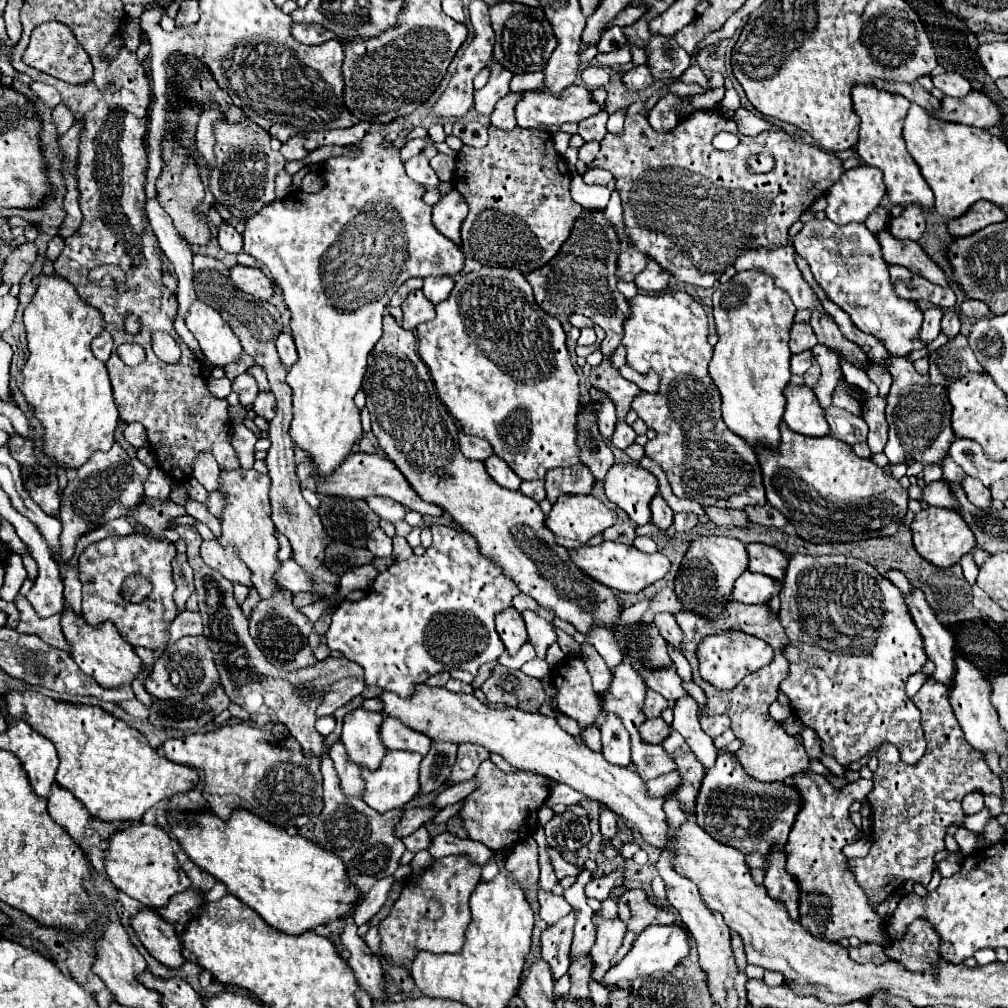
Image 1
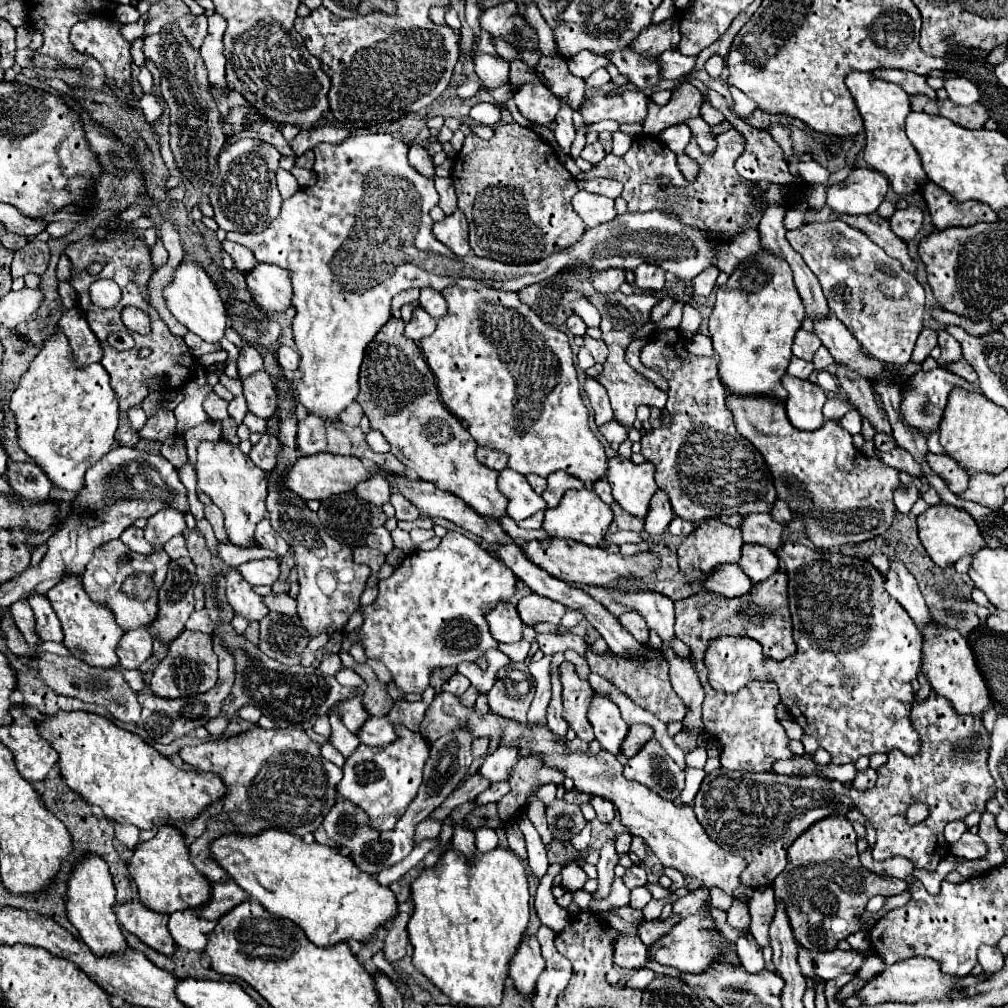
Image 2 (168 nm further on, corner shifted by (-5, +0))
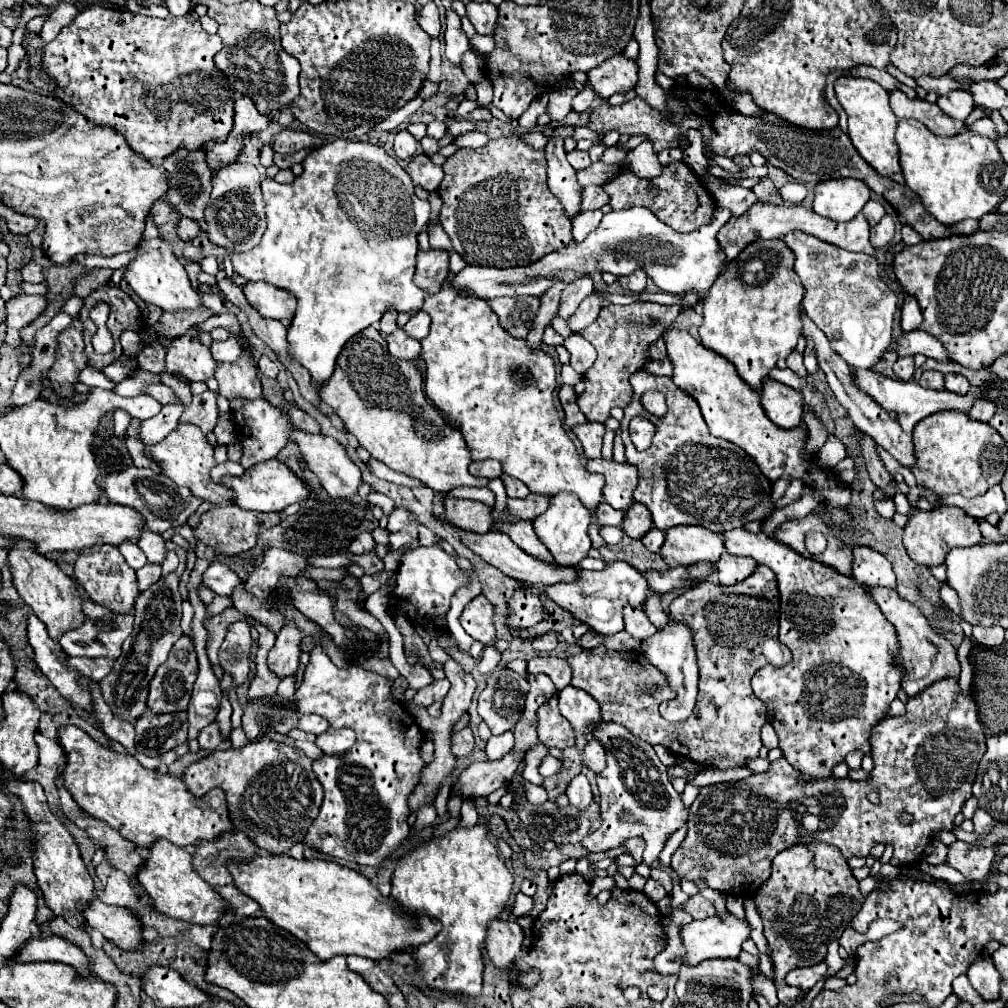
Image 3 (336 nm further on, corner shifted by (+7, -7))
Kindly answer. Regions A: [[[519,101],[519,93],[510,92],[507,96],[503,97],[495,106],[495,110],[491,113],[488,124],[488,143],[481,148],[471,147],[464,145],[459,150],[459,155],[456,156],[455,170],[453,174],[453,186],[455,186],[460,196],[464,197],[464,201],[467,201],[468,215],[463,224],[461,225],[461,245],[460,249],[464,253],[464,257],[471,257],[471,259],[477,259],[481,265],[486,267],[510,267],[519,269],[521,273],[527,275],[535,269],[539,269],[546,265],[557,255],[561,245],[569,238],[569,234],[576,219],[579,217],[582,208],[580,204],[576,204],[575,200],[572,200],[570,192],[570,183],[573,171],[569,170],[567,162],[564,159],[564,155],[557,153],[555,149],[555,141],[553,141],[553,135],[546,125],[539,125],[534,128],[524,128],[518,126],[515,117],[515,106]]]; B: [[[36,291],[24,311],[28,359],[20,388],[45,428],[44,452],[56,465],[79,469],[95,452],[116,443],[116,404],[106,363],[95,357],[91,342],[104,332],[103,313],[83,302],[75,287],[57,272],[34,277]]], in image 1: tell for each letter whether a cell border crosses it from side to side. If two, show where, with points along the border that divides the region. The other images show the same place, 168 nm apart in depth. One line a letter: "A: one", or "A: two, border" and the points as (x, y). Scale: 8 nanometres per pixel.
A: two, border (489, 124), (494, 124), (507, 130), (518, 126)
B: one

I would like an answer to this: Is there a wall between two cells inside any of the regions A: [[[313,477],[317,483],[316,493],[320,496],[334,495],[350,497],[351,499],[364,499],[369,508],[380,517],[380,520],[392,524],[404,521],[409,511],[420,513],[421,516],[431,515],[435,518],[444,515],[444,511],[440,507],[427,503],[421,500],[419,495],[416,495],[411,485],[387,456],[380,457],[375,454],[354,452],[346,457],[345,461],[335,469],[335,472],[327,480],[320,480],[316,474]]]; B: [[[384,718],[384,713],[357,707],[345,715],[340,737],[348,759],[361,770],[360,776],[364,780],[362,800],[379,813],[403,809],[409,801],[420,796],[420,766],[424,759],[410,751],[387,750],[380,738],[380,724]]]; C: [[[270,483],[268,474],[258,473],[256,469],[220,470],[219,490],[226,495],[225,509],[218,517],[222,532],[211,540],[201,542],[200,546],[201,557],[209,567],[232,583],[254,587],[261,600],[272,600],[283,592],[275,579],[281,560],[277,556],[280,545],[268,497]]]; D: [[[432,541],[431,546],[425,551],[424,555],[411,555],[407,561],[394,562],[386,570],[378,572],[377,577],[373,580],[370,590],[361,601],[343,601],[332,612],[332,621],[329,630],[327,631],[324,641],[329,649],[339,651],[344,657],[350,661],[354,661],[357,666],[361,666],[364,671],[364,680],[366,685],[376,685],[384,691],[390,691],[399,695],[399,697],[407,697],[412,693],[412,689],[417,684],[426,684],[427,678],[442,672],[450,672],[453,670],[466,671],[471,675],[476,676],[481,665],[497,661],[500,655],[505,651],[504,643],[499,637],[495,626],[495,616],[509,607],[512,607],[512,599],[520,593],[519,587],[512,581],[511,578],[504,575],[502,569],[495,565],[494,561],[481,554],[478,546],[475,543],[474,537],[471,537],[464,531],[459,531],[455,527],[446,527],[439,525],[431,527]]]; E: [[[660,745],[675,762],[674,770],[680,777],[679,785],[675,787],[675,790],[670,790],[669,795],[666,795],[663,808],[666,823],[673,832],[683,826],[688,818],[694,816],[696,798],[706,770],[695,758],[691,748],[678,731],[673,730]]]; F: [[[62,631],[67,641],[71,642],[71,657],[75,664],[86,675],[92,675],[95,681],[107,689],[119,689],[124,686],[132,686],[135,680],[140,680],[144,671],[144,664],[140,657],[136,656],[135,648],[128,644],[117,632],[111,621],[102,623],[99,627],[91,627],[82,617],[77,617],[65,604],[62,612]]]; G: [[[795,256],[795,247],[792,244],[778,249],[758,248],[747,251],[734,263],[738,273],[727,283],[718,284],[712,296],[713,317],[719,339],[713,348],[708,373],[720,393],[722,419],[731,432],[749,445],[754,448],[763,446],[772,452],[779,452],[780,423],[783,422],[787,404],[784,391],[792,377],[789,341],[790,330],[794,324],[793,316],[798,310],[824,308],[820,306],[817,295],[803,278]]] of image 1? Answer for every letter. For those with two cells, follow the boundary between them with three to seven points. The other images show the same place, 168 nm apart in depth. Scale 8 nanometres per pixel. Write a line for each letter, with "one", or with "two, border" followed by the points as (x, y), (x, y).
A: two, border (364, 499), (371, 495), (387, 496), (410, 510)
B: two, border (388, 750), (380, 760), (380, 765), (377, 768), (363, 768), (361, 770)
C: two, border (219, 535), (219, 542), (224, 547), (232, 547), (248, 568), (252, 585)
D: one
E: one
F: one
G: two, border (738, 272), (745, 269), (763, 272), (788, 294), (797, 310)

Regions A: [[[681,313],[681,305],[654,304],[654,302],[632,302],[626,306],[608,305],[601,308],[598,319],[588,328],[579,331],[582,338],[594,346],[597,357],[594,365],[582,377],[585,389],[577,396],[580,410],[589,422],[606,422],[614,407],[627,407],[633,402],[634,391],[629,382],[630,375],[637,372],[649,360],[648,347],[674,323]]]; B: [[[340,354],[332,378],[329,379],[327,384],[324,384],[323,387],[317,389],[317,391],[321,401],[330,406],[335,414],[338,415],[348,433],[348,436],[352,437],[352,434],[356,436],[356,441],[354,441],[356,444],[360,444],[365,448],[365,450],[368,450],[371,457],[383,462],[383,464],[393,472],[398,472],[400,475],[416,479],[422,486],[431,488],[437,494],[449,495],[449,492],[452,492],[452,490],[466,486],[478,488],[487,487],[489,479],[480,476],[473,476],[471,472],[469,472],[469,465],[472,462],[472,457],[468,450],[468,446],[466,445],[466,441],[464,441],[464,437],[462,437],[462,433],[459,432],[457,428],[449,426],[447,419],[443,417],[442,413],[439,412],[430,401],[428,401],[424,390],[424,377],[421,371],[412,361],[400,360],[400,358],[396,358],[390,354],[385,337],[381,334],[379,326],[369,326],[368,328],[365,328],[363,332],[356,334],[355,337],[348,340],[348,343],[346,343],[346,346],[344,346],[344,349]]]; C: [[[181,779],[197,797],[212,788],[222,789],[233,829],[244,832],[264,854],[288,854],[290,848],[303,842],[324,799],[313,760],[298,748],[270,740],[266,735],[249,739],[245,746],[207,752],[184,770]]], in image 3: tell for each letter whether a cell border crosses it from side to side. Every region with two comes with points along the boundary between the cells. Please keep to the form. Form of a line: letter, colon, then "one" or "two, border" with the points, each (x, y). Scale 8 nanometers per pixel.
A: one
B: one
C: one

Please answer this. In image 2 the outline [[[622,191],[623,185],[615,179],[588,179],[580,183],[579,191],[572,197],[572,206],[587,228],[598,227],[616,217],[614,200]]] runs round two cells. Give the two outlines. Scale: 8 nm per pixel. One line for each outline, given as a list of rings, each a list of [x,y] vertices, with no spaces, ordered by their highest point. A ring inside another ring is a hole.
[[[594,178],[580,183],[580,187],[597,195],[606,196],[610,199],[616,199],[623,191],[623,185],[615,179]]]
[[[580,187],[571,202],[575,213],[578,213],[587,228],[593,228],[608,223],[616,217],[617,210],[614,207],[614,200],[606,196],[588,193]]]

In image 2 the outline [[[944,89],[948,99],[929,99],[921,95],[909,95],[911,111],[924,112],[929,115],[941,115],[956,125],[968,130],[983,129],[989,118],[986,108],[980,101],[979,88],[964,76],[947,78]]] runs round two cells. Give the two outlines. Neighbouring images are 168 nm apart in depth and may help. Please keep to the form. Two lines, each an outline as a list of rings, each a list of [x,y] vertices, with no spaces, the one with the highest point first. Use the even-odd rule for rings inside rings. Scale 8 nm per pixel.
[[[960,75],[955,79],[945,79],[944,89],[946,89],[948,93],[948,98],[955,104],[968,106],[974,105],[974,103],[979,103],[980,101],[981,95],[978,86],[964,76]]]
[[[909,95],[911,111],[924,112],[929,115],[941,115],[956,125],[968,130],[983,129],[989,118],[986,108],[980,103],[962,106],[955,104],[950,98],[946,100],[929,99],[921,95]]]

